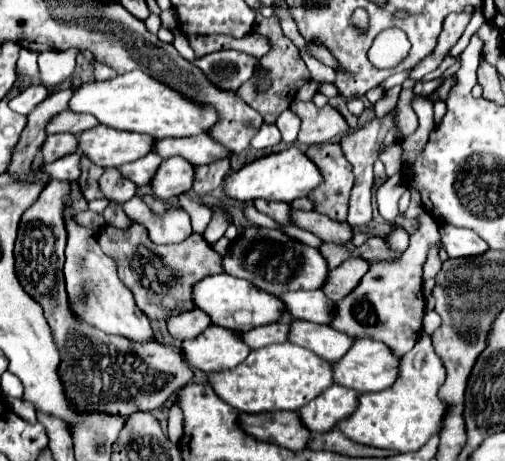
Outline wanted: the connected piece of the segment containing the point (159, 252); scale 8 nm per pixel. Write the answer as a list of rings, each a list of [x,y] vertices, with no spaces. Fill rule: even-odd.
[[[132,224],[130,228],[124,230],[114,226],[104,226],[104,230],[100,228],[98,242],[104,254],[114,256],[118,278],[132,290],[138,308],[148,318],[156,318],[156,320],[166,318],[170,314],[192,310],[194,308],[190,298],[192,286],[210,274],[222,272],[220,254],[216,254],[200,234],[190,234],[190,238],[178,244],[158,246],[148,238],[146,228],[140,224]]]

